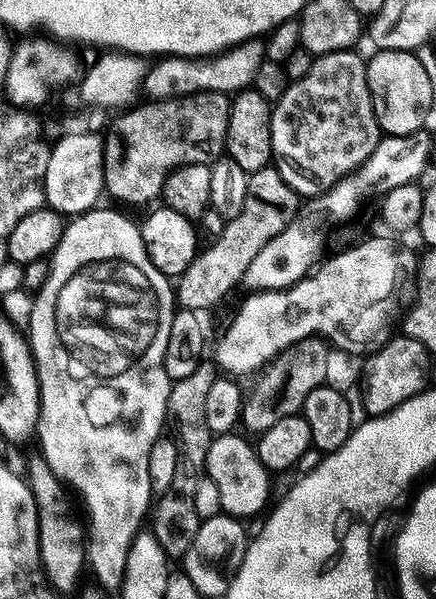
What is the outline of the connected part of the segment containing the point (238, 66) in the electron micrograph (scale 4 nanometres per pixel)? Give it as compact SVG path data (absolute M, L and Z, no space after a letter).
M261 39L246 40L235 48L227 48L207 58L189 58L186 56L167 56L151 63L141 82L141 91L147 92L151 101L171 100L181 96L191 96L197 92L224 92L233 94L253 85L256 72L268 52Z

